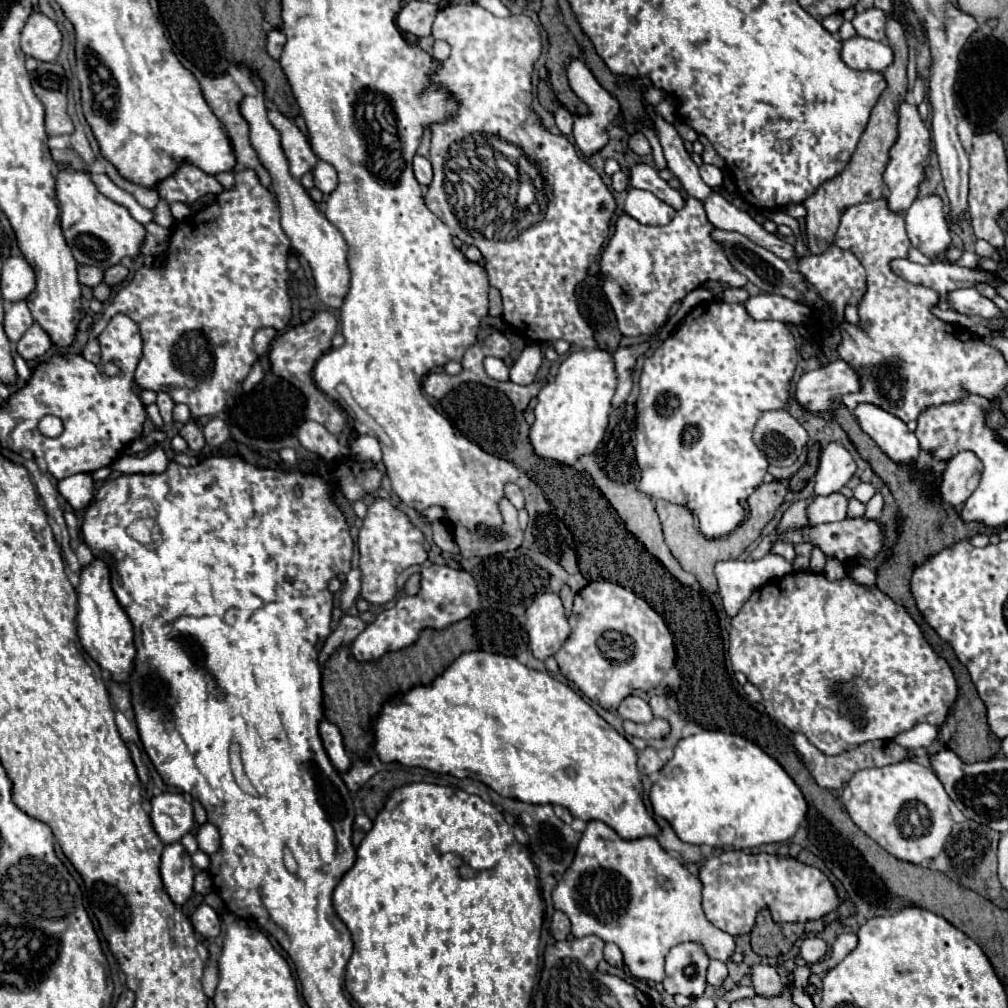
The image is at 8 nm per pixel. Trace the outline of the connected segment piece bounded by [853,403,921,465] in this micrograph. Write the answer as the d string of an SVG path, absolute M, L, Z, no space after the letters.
M867 403L859 405L853 409L861 429L895 461L895 463L903 463L909 465L913 461L917 461L919 457L919 441L915 437L915 433L911 433L907 429L907 425L879 409L879 407L871 407Z

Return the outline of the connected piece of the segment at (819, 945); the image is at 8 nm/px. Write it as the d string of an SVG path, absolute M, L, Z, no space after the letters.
M811 937L811 939L805 939L803 945L801 945L801 957L807 961L807 963L817 963L821 961L825 955L827 955L827 943L819 937Z

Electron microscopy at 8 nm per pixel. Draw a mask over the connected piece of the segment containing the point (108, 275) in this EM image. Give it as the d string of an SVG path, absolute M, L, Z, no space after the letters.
M115 265L115 267L111 267L111 269L105 271L105 279L103 279L103 281L105 281L109 287L115 287L115 285L119 285L125 277L127 277L127 269L125 269L123 265Z

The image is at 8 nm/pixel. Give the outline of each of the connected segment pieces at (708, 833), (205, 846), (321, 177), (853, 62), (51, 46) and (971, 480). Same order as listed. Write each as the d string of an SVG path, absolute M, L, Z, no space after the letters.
M703 731L681 739L675 745L675 755L667 761L667 775L661 773L659 781L653 783L649 801L655 815L667 819L681 841L717 849L751 849L787 841L795 835L807 813L799 787L773 757L749 739L723 731Z
M205 823L199 827L199 833L197 833L197 843L199 843L199 849L207 855L213 855L219 851L221 847L221 839L219 839L219 831L215 825L211 823Z
M319 161L313 169L313 175L315 175L315 187L321 189L323 193L331 193L337 183L339 183L339 177L337 177L337 171L325 163L325 161Z
M853 37L843 41L841 57L851 69L861 71L885 71L893 63L893 51L887 43L879 43L865 37Z
M31 13L21 31L21 49L39 61L55 61L61 51L61 31L43 13Z
M961 451L953 459L949 459L939 479L939 491L943 503L949 507L963 505L967 497L975 491L981 469L983 465L979 463L977 455L971 455L971 451Z

